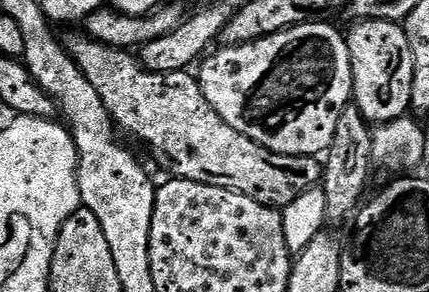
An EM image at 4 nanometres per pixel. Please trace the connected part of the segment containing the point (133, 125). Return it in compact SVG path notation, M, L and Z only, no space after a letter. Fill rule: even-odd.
M85 33L79 35L65 36L64 50L67 55L74 58L75 65L80 69L80 73L84 73L84 77L88 77L88 81L92 85L92 89L96 89L96 93L100 93L100 101L104 101L104 105L108 109L110 118L119 132L127 131L130 135L135 135L144 146L150 147L152 154L158 158L158 163L164 170L170 171L171 176L187 179L188 181L196 181L204 185L216 185L220 189L228 189L240 193L244 197L252 197L252 201L260 201L269 207L283 208L287 207L292 201L296 201L296 197L300 197L300 193L304 193L309 187L317 187L322 182L323 164L319 162L313 155L278 155L275 151L269 151L264 145L260 145L256 141L252 141L252 137L244 137L244 133L236 133L236 129L232 129L232 125L228 125L224 121L224 117L220 117L220 113L216 113L216 109L212 109L212 105L208 105L208 101L204 97L202 87L198 83L197 78L189 70L173 71L172 73L156 73L150 71L147 67L142 66L137 58L134 59L129 50L121 47L113 47L112 45L104 45L96 42Z

